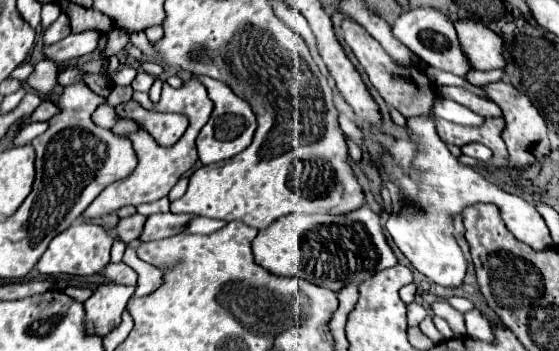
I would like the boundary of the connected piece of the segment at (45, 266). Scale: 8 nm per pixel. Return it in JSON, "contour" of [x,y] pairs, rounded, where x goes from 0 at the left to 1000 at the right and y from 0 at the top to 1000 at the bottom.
{"contour":[[[132,635],[114,664],[100,670],[97,687],[89,687],[86,709],[79,715],[79,726],[72,732],[64,761],[79,783],[107,783],[107,778],[168,783],[168,778],[179,778],[197,749],[197,704],[200,704],[200,692],[204,692],[204,681],[179,641]]]}

